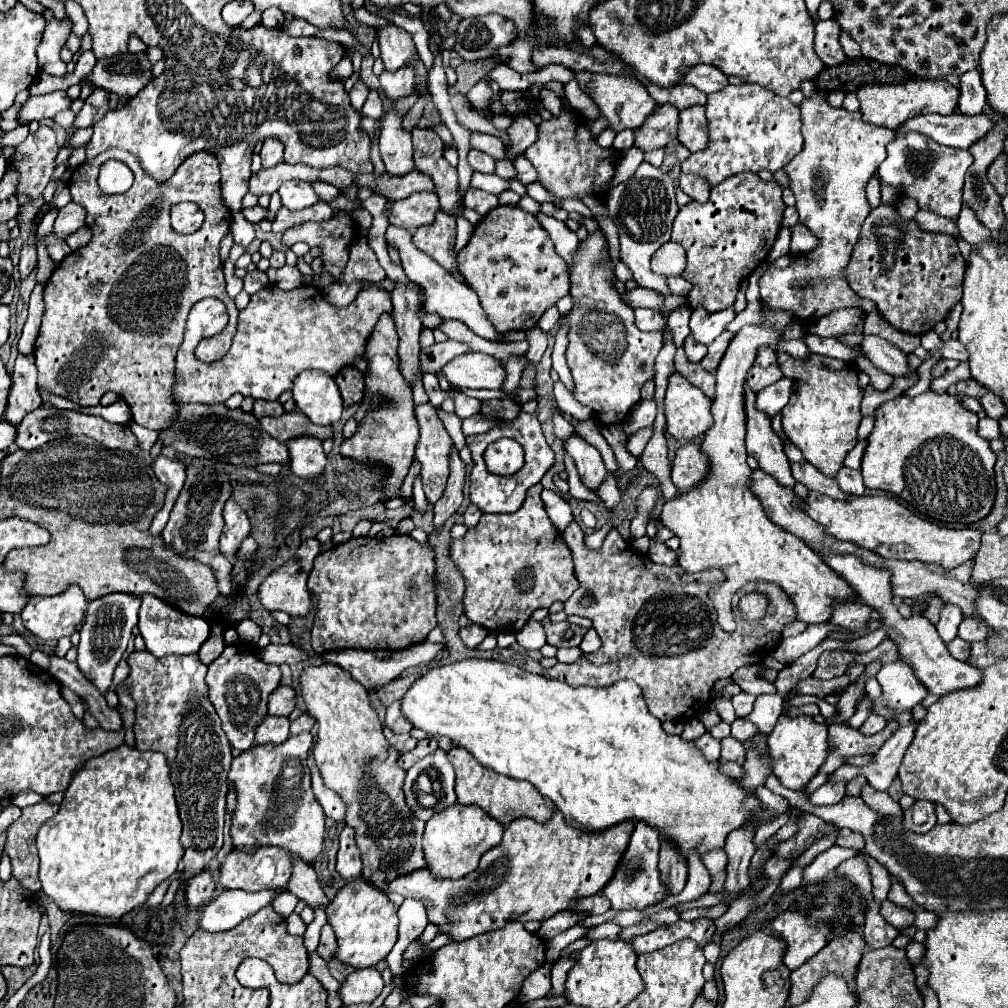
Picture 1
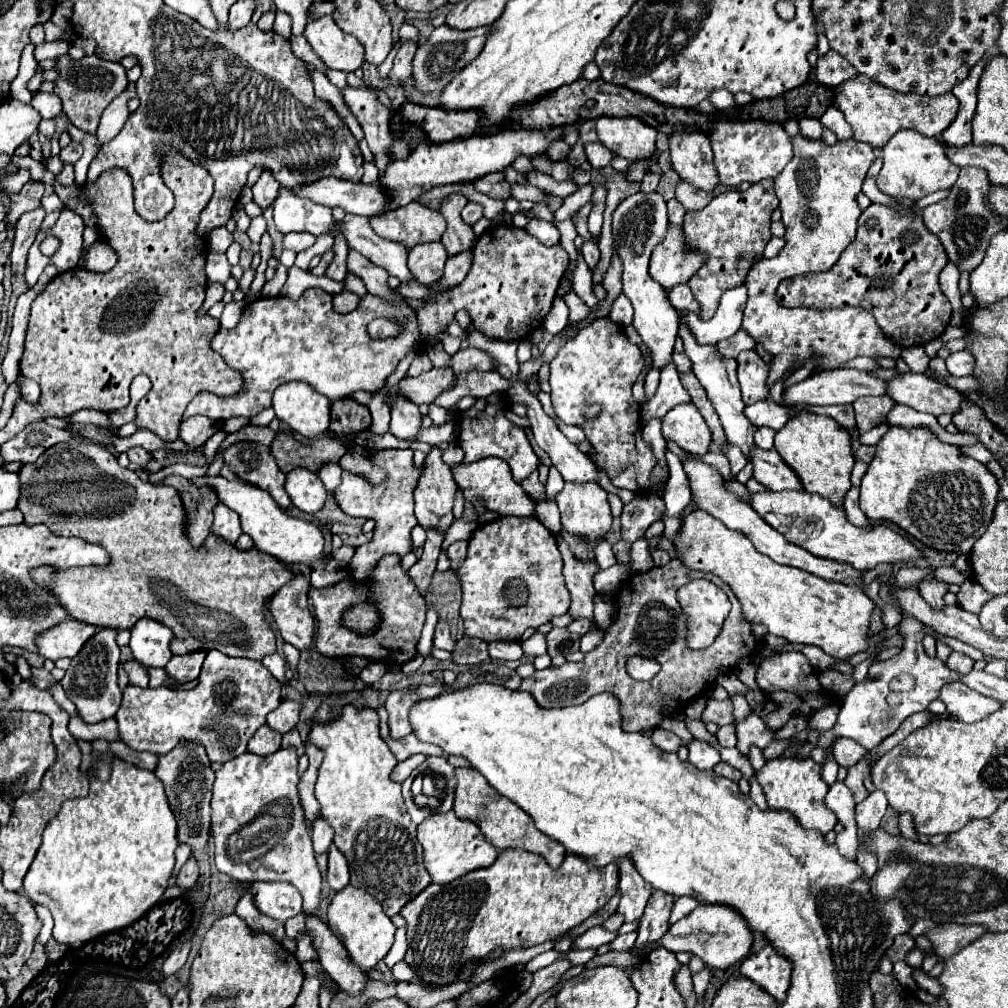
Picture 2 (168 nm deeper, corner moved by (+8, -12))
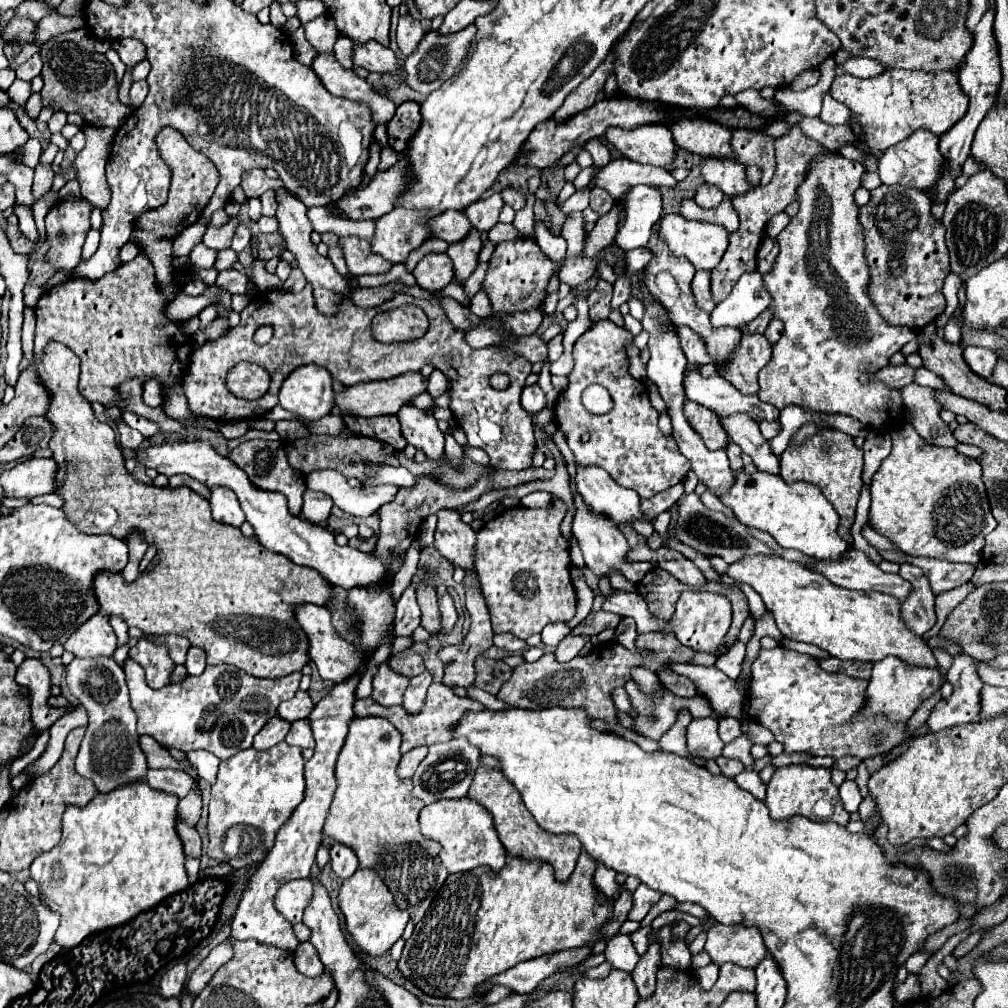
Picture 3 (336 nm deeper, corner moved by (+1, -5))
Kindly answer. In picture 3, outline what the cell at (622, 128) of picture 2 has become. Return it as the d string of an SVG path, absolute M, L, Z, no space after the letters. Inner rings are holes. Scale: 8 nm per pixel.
M638 125L634 129L608 127L604 137L630 161L656 167L668 167L672 163L674 139L664 125Z

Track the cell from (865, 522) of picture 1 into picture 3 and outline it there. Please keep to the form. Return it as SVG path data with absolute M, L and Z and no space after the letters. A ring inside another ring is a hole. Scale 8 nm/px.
M740 471L736 473L736 485L720 497L728 505L740 523L748 527L758 527L770 533L782 547L798 549L816 559L842 559L852 547L838 535L840 517L832 503L822 495L822 491L808 481L786 483L780 475L770 475L756 471L752 475Z

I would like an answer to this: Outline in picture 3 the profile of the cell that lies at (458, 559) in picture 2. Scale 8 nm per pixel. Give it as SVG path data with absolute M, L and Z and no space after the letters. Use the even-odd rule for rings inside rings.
M468 571L462 579L462 585L466 589L466 609L470 613L470 619L472 619L472 625L470 625L470 631L468 635L464 637L464 641L460 645L452 645L452 647L444 647L438 655L440 659L444 661L446 665L446 673L444 673L444 685L448 687L470 687L472 681L474 681L474 661L486 651L492 647L492 625L490 625L490 615L488 615L488 609L486 609L486 601L484 601L484 595L482 595L482 589L480 589L480 581L478 581L478 573L476 571Z

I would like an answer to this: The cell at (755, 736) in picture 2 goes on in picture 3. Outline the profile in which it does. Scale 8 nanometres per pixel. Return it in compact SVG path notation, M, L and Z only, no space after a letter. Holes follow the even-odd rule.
M742 733L736 741L732 741L732 743L728 743L728 745L724 747L724 753L722 753L722 755L728 757L728 759L738 759L738 761L742 761L746 769L754 769L754 757L752 757L752 753L750 753L752 745L754 745L754 743L748 739L748 733Z

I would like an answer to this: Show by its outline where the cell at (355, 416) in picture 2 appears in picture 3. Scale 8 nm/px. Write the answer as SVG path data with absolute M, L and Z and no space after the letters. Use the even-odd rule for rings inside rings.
M342 415L342 419L344 419L344 425L356 435L372 437L376 441L390 445L396 451L402 451L406 447L406 441L400 433L400 423L396 421L396 415L380 415L380 417Z

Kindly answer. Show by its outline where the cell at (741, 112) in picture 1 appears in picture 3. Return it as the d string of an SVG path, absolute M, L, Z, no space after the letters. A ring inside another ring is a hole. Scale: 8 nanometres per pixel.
M736 129L732 131L730 147L736 151L734 161L744 167L760 167L762 183L766 185L776 171L776 137L770 137L752 129Z

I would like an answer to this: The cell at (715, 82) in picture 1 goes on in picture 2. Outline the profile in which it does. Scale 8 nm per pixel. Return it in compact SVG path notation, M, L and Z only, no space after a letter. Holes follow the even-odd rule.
M715 90L715 92L709 96L709 100L711 100L713 106L719 108L719 110L727 110L727 108L731 108L731 106L735 104L733 94L727 92L727 90Z

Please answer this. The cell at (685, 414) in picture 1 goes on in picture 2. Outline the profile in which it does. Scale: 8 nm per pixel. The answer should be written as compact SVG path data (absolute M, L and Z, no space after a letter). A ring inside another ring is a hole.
M681 404L669 410L663 418L663 436L679 444L679 448L693 454L707 454L711 448L711 432L699 414L697 406Z

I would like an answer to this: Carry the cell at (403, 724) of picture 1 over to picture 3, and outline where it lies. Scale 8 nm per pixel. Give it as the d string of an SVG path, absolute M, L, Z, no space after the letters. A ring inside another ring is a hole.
M428 671L410 679L410 685L408 685L408 689L404 691L404 697L402 697L402 707L408 709L410 715L420 713L420 709L426 701L426 691L428 691L430 683L432 683L432 675Z

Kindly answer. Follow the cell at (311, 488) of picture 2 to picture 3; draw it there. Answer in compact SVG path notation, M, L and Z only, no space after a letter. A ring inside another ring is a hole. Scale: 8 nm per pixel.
M306 489L304 509L302 509L304 519L308 519L312 523L324 523L330 515L330 509L332 509L332 499L326 493Z

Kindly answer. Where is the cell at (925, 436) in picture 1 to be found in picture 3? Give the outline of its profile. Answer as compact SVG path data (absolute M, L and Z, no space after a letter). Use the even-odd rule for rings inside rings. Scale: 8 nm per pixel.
M910 423L896 427L892 433L892 453L882 461L878 471L872 477L872 507L870 521L880 535L896 541L906 555L932 557L954 563L972 563L982 561L980 553L984 547L984 537L996 527L996 521L990 511L986 485L982 481L982 467L976 459L958 453L954 447L938 447L924 441Z

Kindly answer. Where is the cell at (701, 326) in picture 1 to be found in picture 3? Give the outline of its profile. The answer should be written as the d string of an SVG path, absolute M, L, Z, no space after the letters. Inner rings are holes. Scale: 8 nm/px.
M758 271L744 273L730 295L716 305L710 313L712 327L742 327L758 317L770 305L768 291L762 285L762 277Z

